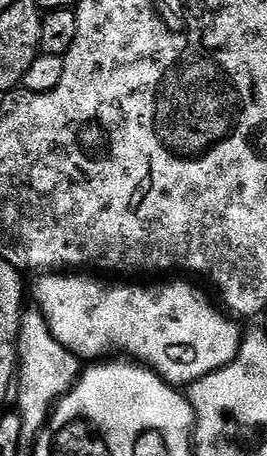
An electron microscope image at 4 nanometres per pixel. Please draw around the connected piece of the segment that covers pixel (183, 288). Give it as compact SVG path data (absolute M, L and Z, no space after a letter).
M49 272L37 282L37 287L33 290L33 298L35 301L36 309L41 311L41 315L47 320L47 324L51 328L51 332L55 336L55 340L59 340L59 344L63 344L70 350L71 353L76 354L78 358L82 360L101 360L109 354L112 350L122 350L122 355L128 356L130 359L136 360L138 363L144 364L149 367L150 370L154 370L159 377L165 379L165 381L174 388L189 388L193 383L198 382L200 378L206 378L207 375L213 374L216 370L221 370L227 364L231 364L235 360L235 356L239 352L241 343L243 341L243 333L236 326L238 323L234 321L228 313L216 310L203 295L197 290L192 290L185 282L169 282L166 286L153 286L150 290L140 290L137 286L116 286L113 282L96 282L96 277L85 276L89 278L77 278L76 273L73 272Z

